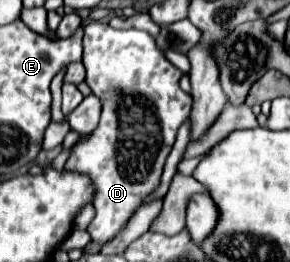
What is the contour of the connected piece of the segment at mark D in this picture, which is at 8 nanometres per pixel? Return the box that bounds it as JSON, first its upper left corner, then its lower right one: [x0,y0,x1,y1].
[65,22,189,244]

